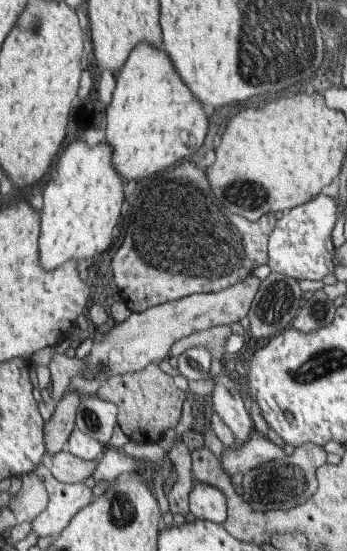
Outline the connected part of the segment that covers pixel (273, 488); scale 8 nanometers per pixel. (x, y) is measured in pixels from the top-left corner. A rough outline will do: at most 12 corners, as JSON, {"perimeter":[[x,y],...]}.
{"perimeter":[[321,445],[249,470],[243,501],[255,512],[302,505],[317,491]]}

